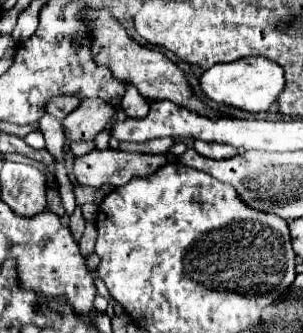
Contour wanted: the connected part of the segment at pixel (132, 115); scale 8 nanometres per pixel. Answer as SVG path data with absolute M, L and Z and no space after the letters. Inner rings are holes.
M126 85L126 95L122 97L120 107L128 119L140 119L148 115L148 101L132 85Z

